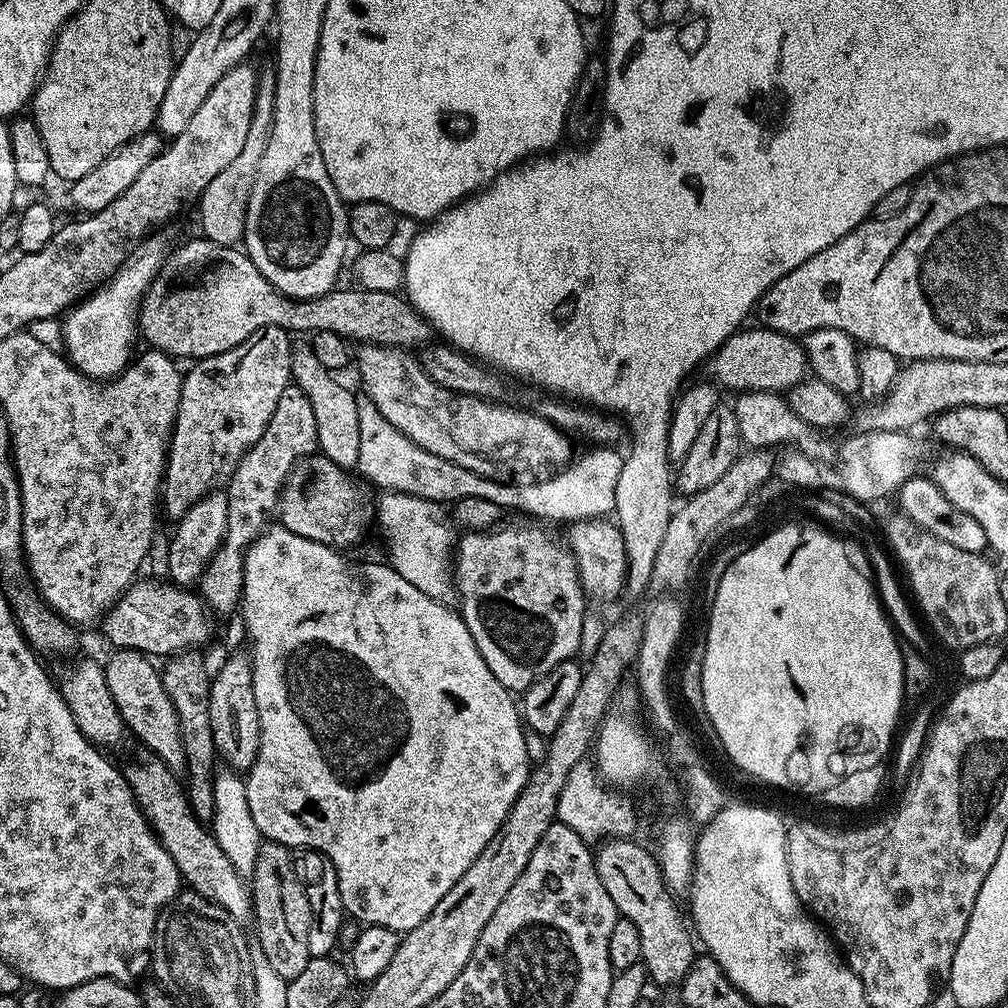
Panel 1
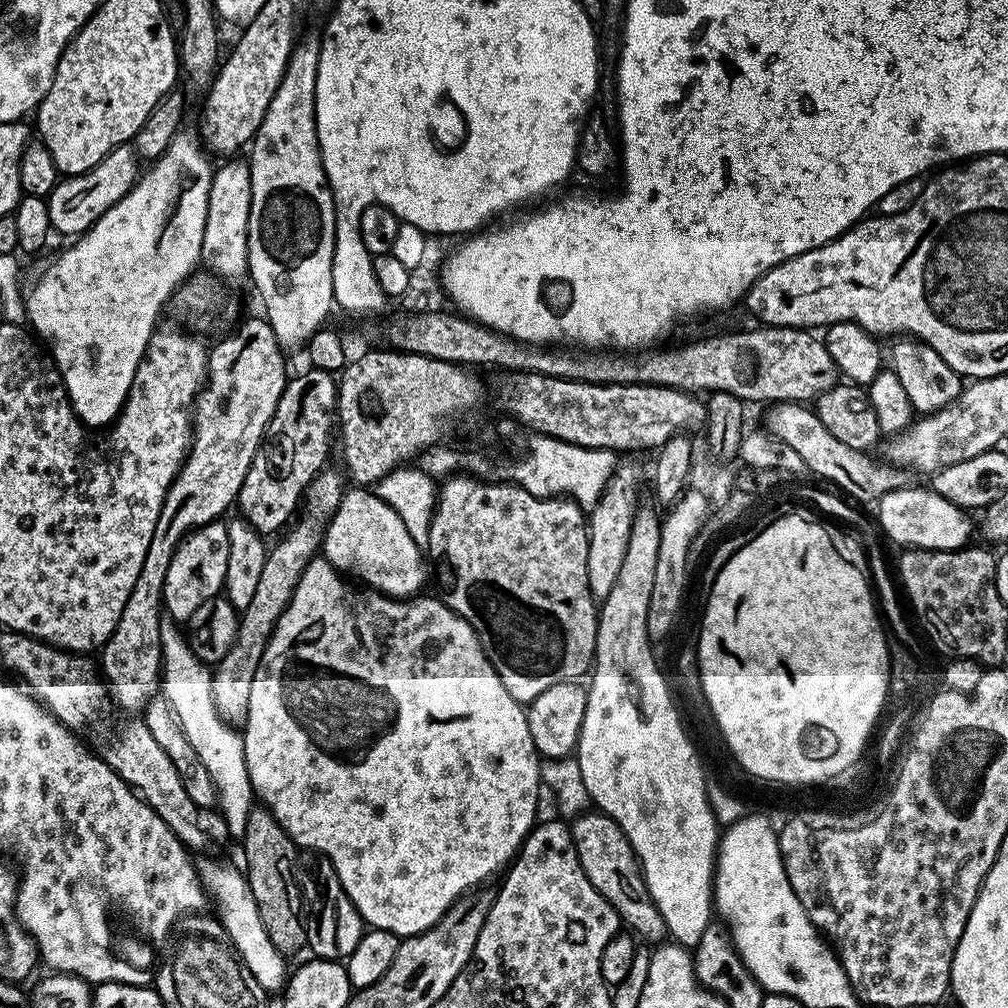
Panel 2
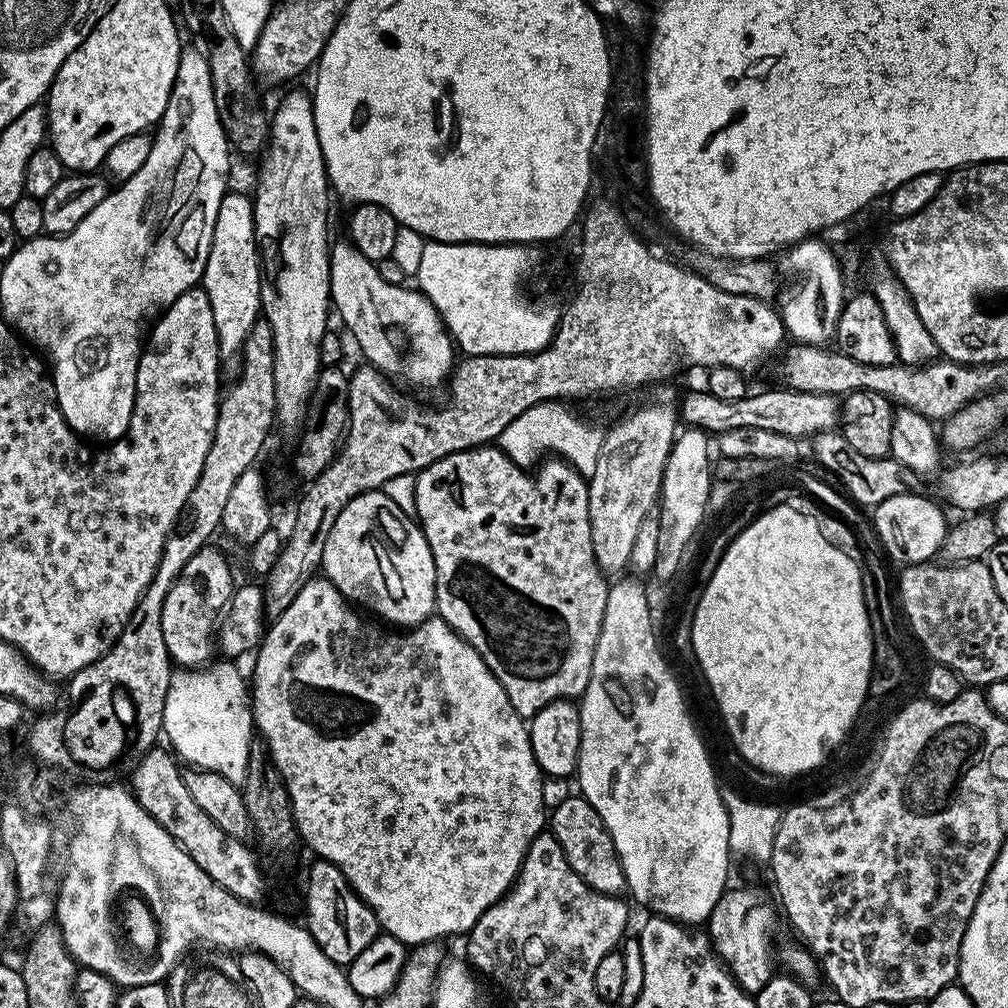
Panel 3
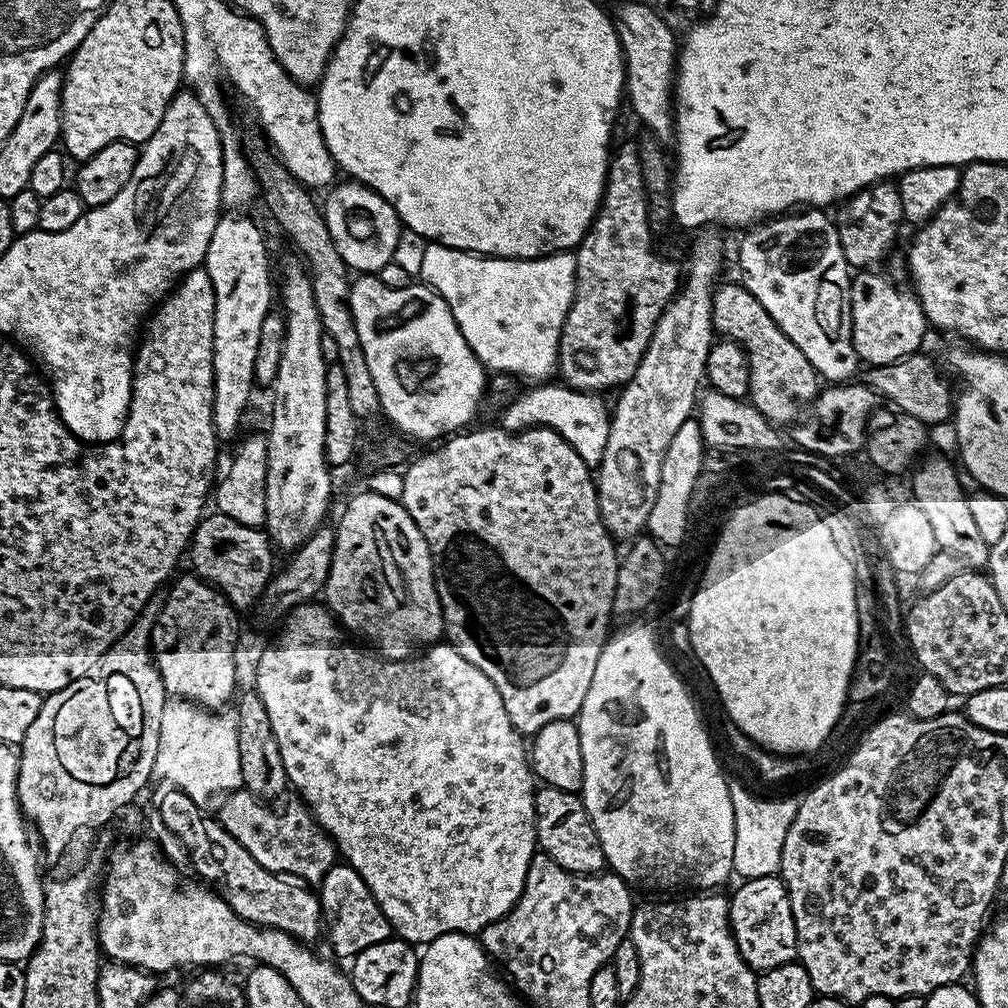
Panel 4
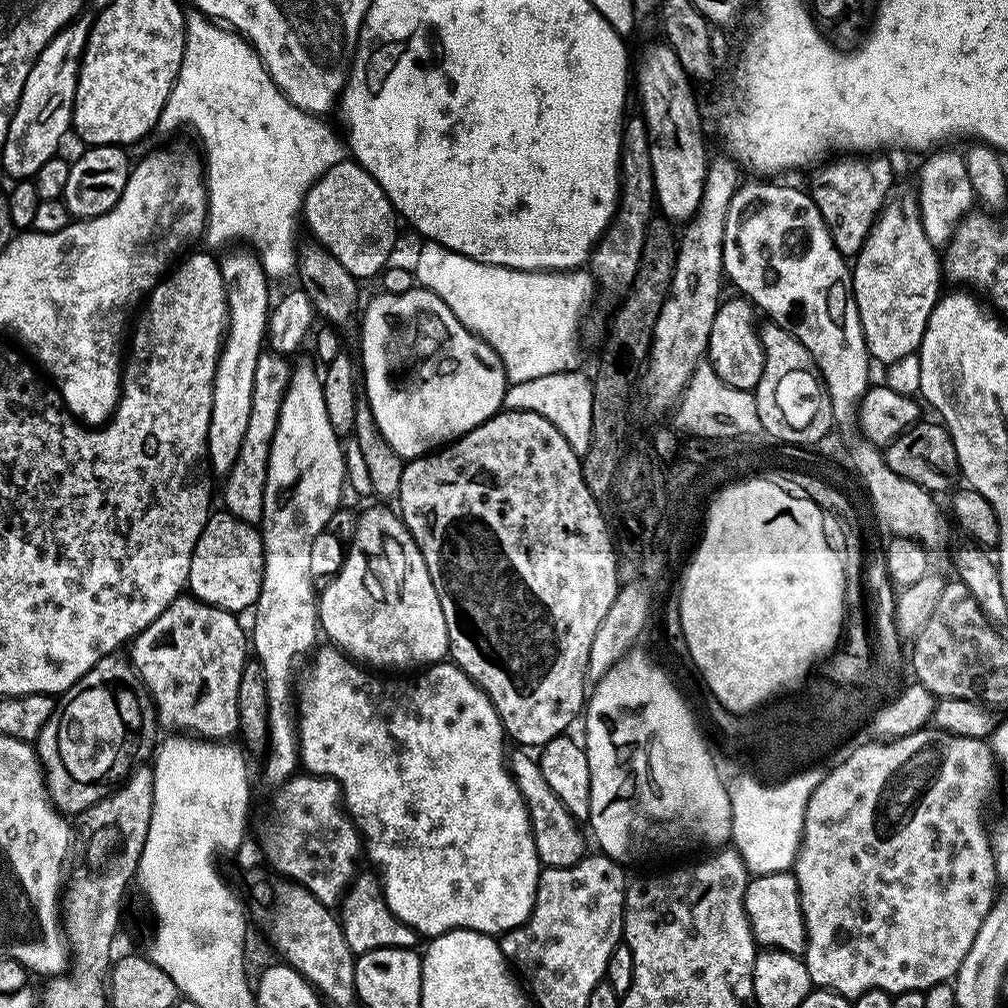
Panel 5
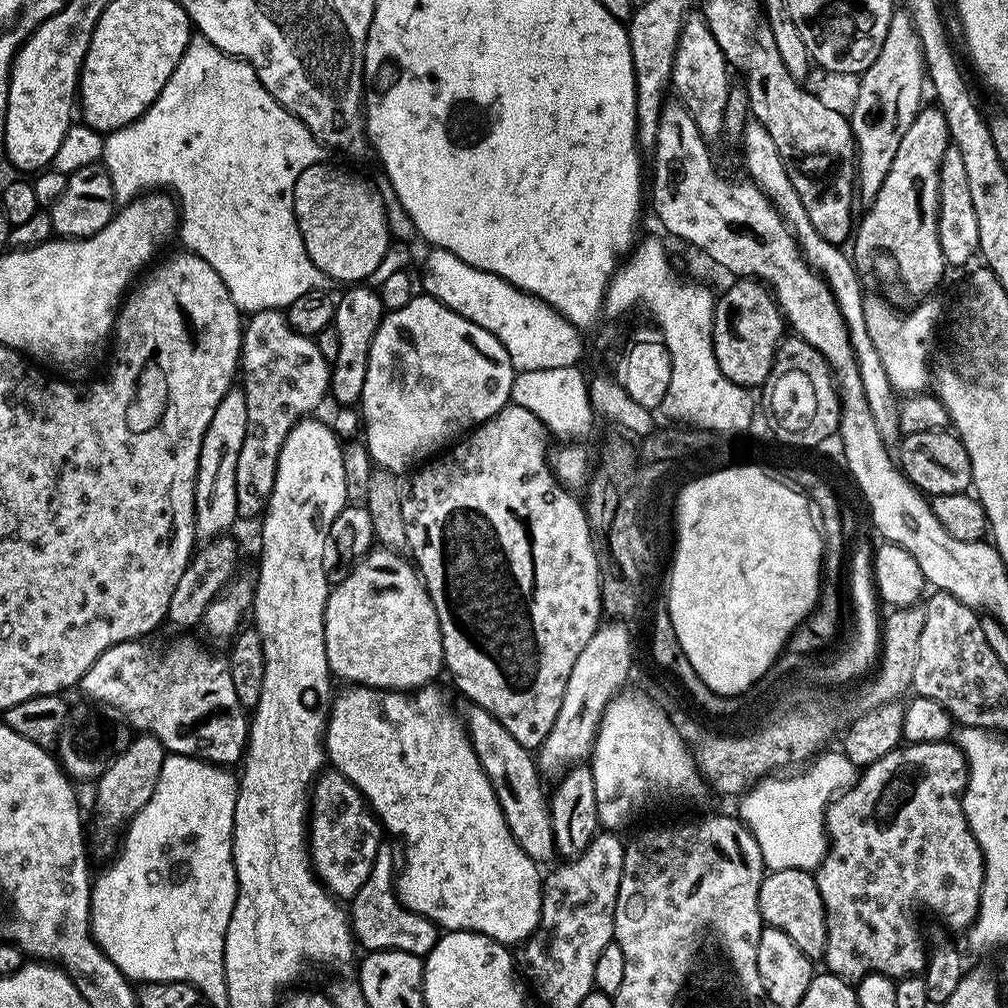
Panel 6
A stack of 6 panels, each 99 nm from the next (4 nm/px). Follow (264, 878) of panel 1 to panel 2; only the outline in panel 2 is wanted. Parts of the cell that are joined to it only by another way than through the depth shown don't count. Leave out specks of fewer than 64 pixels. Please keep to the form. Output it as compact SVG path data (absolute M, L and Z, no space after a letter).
M253 806L250 818L246 820L246 830L242 837L244 843L244 860L248 863L246 875L250 894L258 906L262 926L270 934L270 942L280 953L290 954L302 949L308 942L306 927L306 900L302 895L302 884L296 880L296 852L298 845L292 841L290 834L276 821L270 809Z

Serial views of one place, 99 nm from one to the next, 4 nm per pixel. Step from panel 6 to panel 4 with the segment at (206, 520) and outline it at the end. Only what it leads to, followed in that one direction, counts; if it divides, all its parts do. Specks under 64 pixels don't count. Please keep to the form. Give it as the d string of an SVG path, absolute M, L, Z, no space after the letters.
M221 215L214 226L214 234L210 238L210 246L206 250L203 267L210 274L210 282L214 286L216 313L214 314L214 350L212 351L212 417L214 430L221 441L228 440L240 428L240 419L248 408L248 399L252 396L252 388L256 384L256 359L258 358L258 338L262 335L262 318L273 307L274 284L268 277L268 248L264 245L264 236L260 228L248 216Z

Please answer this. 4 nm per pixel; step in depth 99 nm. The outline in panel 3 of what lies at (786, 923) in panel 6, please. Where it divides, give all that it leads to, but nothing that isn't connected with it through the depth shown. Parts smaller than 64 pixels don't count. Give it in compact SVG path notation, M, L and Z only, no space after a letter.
M729 887L722 894L722 898L718 898L718 903L715 904L714 910L710 910L706 921L706 931L708 939L712 941L713 952L735 978L738 987L749 994L760 992L762 986L772 980L772 967L777 967L778 964L774 948L772 952L778 908L773 897L769 896L760 888Z

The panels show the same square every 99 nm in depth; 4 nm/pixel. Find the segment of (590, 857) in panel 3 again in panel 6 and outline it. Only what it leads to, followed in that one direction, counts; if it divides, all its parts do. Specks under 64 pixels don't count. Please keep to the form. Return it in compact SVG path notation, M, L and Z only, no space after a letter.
M472 706L469 707L469 709L470 710L468 712L468 716L466 712L466 727L468 729L468 736L472 740L474 750L476 751L476 753L478 754L478 758L482 762L485 774L490 778L492 788L495 790L498 802L502 806L502 814L506 818L510 834L514 834L514 838L518 842L518 846L522 846L522 850L526 850L526 854L532 860L537 862L543 862L543 860L550 859L551 856L555 857L557 855L557 850L556 839L554 838L554 826L552 825L552 813L550 811L550 800L549 797L546 795L546 788L544 792L543 786L540 785L540 780L542 781L542 773L538 767L537 761L534 759L533 753L529 751L529 749L523 748L523 746L518 743L512 735L508 733L508 731L506 730L506 726L502 726L502 722L498 722L497 720L495 720L495 718L493 718L493 716L491 716L485 708L477 708L475 706Z

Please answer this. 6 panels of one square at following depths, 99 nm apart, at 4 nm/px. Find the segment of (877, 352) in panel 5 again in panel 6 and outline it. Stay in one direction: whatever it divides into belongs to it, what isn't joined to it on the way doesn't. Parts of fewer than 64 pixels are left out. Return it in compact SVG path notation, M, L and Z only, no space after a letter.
M931 106L921 107L919 114L914 118L914 122L910 122L910 130L906 130L906 134L902 138L902 142L898 146L898 154L894 158L894 162L890 162L890 170L886 174L886 178L882 182L882 186L878 190L876 199L867 205L868 213L864 217L859 217L858 225L854 230L854 242L856 240L856 248L860 252L864 252L864 256L868 260L876 260L881 256L884 261L881 262L880 268L884 271L884 276L888 280L897 280L902 287L908 292L928 292L924 294L932 294L936 287L940 284L940 279L944 276L946 265L944 263L944 255L942 254L942 242L938 242L938 214L940 213L940 167L942 166L942 158L946 154L946 150L950 146L950 137L948 127L946 126L946 118L939 107Z

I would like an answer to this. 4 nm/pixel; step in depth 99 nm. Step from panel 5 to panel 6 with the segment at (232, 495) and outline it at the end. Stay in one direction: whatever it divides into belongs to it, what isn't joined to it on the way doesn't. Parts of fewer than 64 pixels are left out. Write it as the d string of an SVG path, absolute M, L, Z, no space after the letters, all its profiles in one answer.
M271 308L247 317L240 337L239 375L244 376L242 391L246 398L246 438L238 453L238 470L234 474L236 515L263 517L274 490L278 458L286 434L299 420L311 417L324 396L329 395L330 363L322 356L315 339L294 331L283 311Z

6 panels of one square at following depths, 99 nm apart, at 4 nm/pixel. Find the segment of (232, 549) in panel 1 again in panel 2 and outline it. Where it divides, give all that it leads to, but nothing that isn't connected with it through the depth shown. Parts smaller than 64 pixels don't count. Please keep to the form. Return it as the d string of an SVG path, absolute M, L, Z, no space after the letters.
M309 367L307 371L300 372L297 376L295 373L284 385L282 398L278 398L278 406L270 418L268 429L264 431L263 443L250 462L250 470L246 470L246 478L242 482L242 490L238 497L239 515L248 521L255 532L265 538L271 537L271 532L279 533L297 515L308 483L319 472L325 471L328 447L331 444L333 447L334 444L337 377L331 372L314 367Z

